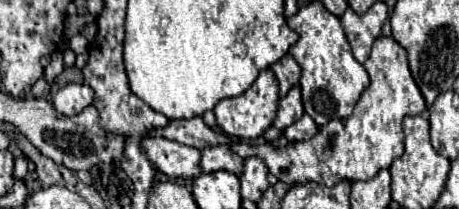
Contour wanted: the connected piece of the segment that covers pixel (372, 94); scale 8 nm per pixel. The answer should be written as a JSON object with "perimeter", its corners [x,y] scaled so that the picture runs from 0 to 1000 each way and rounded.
{"perimeter":[[[828,172],[815,220],[806,278],[793,297],[797,344],[806,354],[806,411],[789,440],[780,498],[771,507],[767,555],[715,584],[697,603],[693,632],[662,679],[632,679],[623,708],[597,708],[593,689],[571,699],[540,699],[505,679],[488,641],[471,641],[458,622],[436,555],[414,574],[370,574],[366,603],[327,622],[314,651],[357,651],[366,670],[444,708],[471,689],[501,689],[527,756],[562,746],[580,775],[584,813],[627,890],[654,871],[693,871],[710,890],[728,890],[736,861],[806,861],[824,813],[845,804],[858,756],[880,727],[880,641],[876,641],[876,574],[885,545],[919,545],[928,526],[928,478],[911,431],[893,325],[885,239],[858,191]]]}

